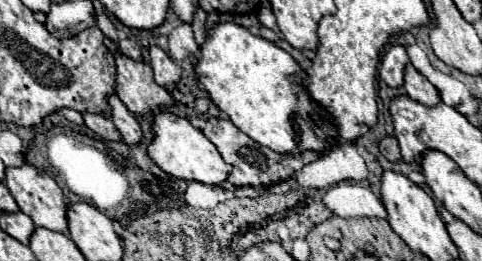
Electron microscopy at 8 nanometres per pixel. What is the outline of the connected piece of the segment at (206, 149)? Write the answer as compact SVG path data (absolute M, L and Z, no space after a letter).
M163 111L153 119L153 133L155 133L155 139L149 145L149 155L165 173L177 179L197 181L203 185L219 185L227 181L231 173L231 165L223 161L217 147L197 127L193 127L189 119Z

